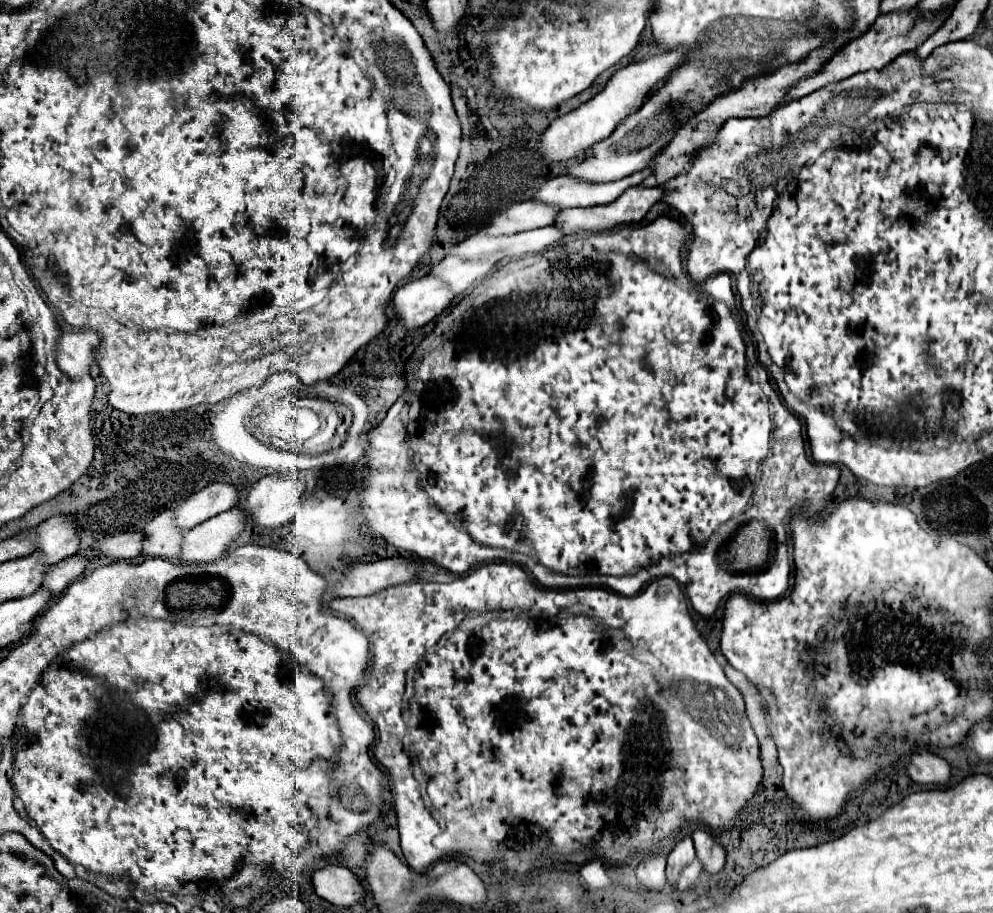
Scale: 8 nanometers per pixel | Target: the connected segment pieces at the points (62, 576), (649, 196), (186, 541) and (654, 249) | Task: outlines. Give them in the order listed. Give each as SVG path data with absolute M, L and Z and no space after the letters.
M72 555L70 559L60 561L50 567L50 571L42 581L42 587L48 589L50 595L60 595L74 579L78 579L84 573L86 565L88 565L88 559L80 555Z
M630 187L628 191L624 191L624 195L620 195L620 199L612 201L610 205L562 209L554 219L554 227L560 227L564 235L570 235L582 229L602 231L620 223L636 223L662 197L662 193L664 191L660 187Z
M240 509L216 515L208 523L200 523L182 533L180 563L206 563L222 557L226 547L244 531L246 517Z
M658 217L646 227L634 227L626 231L626 239L632 245L632 253L644 259L668 263L674 275L682 275L680 249L686 245L686 237L686 227L668 217Z

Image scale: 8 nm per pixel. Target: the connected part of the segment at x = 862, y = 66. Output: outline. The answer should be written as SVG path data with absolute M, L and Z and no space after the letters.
M912 9L894 13L894 15L880 15L866 33L862 33L860 37L848 41L816 75L804 77L794 87L790 87L790 91L786 93L786 97L784 97L784 101L780 105L786 105L786 103L796 101L796 99L802 99L802 97L806 97L806 95L810 95L810 93L814 93L818 89L824 89L824 87L828 87L832 83L844 81L844 79L848 79L848 77L852 77L856 73L862 73L862 71L868 71L868 69L882 71L898 55L914 51L914 47L918 43L922 43L930 33L934 33L946 17L948 17L948 11L942 11L942 15L934 15L934 19L932 19L930 13L922 13L916 19L916 13Z

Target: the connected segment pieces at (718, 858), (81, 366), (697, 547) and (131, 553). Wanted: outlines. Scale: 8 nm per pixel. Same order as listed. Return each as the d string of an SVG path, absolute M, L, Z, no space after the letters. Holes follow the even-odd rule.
M696 829L692 833L692 839L694 839L696 855L702 861L704 869L708 873L718 873L724 867L724 859L726 859L724 845L704 829Z
M62 331L56 343L58 367L72 379L90 373L90 365L96 361L96 347L100 335L96 331Z
M582 233L570 235L560 245L546 249L538 255L510 261L496 273L482 279L472 289L472 293L464 295L454 307L450 307L446 315L440 315L434 331L416 347L412 355L414 381L410 389L402 393L400 399L390 407L384 421L368 431L368 443L370 443L370 451L366 453L368 473L364 477L362 493L358 497L360 497L362 513L364 513L364 519L370 531L374 535L380 535L392 547L414 553L420 559L430 561L436 567L448 569L458 575L478 565L478 561L482 563L482 545L492 547L494 559L526 565L532 571L534 579L544 587L554 587L554 585L556 587L582 587L582 585L598 587L600 585L600 587L610 587L610 591L630 597L634 595L634 591L640 591L650 580L670 575L680 583L694 611L700 613L702 617L714 617L720 601L724 597L728 599L734 593L752 595L758 601L780 599L790 587L790 563L788 563L790 533L786 527L790 527L788 515L794 511L794 503L796 503L794 491L798 491L798 495L804 495L804 507L800 507L800 511L814 517L826 507L838 483L840 471L836 465L812 465L806 459L804 439L802 435L796 435L796 431L802 431L802 423L798 421L798 429L794 427L794 447L786 447L790 449L786 451L786 471L780 471L782 473L782 503L780 507L772 507L772 511L764 511L766 525L776 533L776 537L780 535L780 543L776 543L774 561L762 573L730 575L726 571L720 571L720 573L714 571L716 569L716 547L722 543L722 539L726 541L728 537L726 531L730 531L730 523L726 527L722 525L730 521L732 515L742 513L744 507L748 505L752 491L754 491L758 467L762 465L764 455L768 455L768 449L770 449L772 407L766 399L768 397L764 397L764 392L767 393L768 390L774 390L774 388L770 383L767 370L759 362L754 363L746 356L746 345L742 341L740 331L736 331L736 321L732 317L732 311L728 315L728 307L732 307L730 301L734 301L732 291L728 289L728 293L720 293L720 301L716 301L708 293L694 289L694 287L696 285L680 287L676 285L674 279L668 279L666 275L650 267L640 267L640 261L624 259L624 255L594 253L592 257L586 257L584 247L582 247ZM604 267L612 267L612 291L608 291L608 271L604 271Z
M116 533L112 537L106 537L100 541L98 549L112 559L128 561L140 555L142 549L142 535L140 533Z

